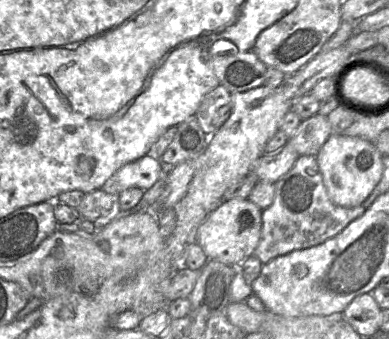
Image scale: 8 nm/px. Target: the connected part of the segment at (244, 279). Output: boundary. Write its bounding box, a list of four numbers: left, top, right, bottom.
[229,156,365,302]

